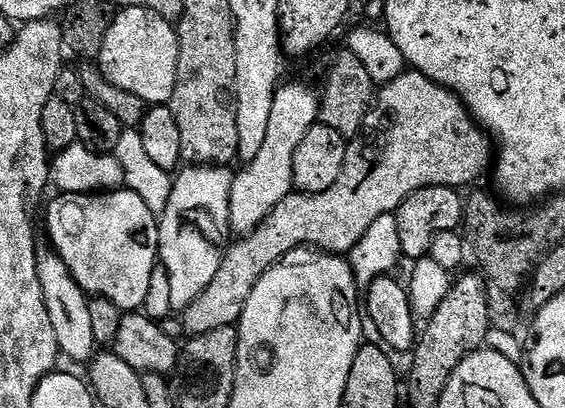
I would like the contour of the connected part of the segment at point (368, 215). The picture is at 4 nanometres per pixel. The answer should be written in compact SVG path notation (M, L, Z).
M406 71L395 79L384 82L385 89L376 94L375 104L365 117L360 134L348 142L347 159L343 163L343 175L335 179L335 187L322 193L289 194L255 231L244 234L230 249L224 250L219 271L215 271L215 279L203 290L203 295L195 299L180 314L184 332L190 338L207 335L207 331L216 331L219 327L236 326L243 315L243 307L247 307L247 299L251 299L251 291L255 291L255 283L263 279L263 275L272 265L278 264L288 253L296 251L300 245L314 245L314 250L325 255L348 255L363 239L367 227L379 219L379 215L396 213L397 209L415 191L427 187L447 187L460 190L461 185L469 185L477 181L491 165L491 141L484 129L474 121L472 115L451 89L427 79L427 75L416 71Z

